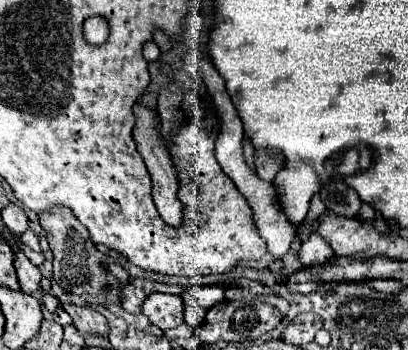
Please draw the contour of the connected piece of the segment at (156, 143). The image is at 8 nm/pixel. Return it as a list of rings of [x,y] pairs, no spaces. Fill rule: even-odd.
[[[136,104],[134,106],[134,116],[136,116],[136,128],[134,128],[134,140],[138,144],[138,152],[142,154],[144,158],[144,164],[150,172],[150,178],[152,178],[152,198],[154,198],[154,204],[158,208],[158,214],[166,220],[166,224],[178,228],[184,224],[184,214],[182,214],[182,200],[178,198],[178,174],[176,174],[176,168],[170,160],[170,154],[166,150],[166,142],[162,140],[160,132],[156,130],[156,116],[152,114],[152,110]]]

